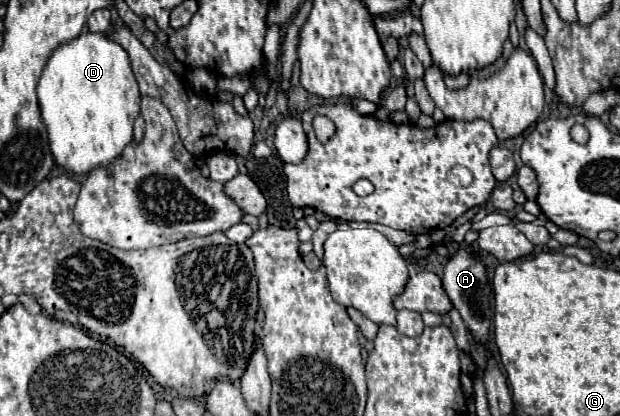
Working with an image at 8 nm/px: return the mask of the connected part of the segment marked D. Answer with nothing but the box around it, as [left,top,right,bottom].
[38,32,140,174]

